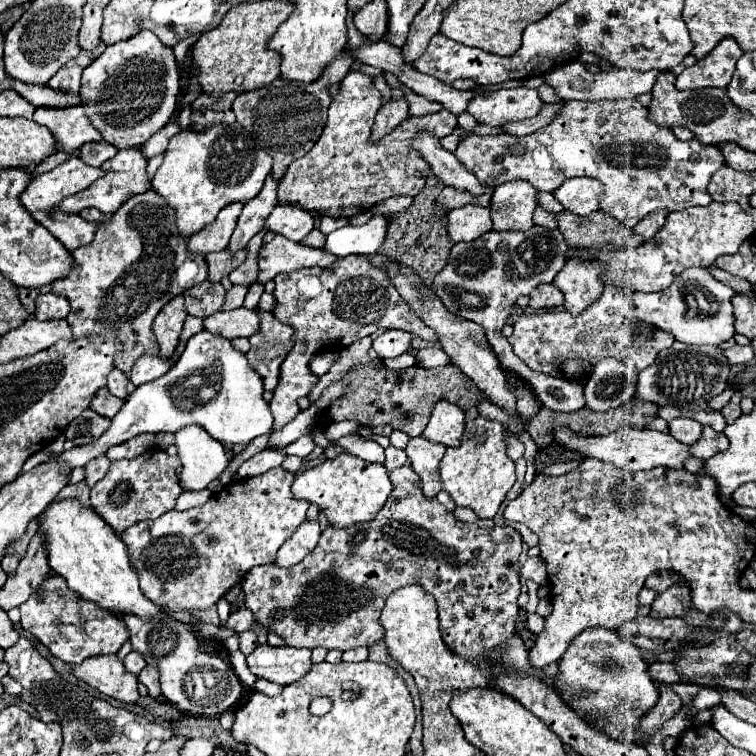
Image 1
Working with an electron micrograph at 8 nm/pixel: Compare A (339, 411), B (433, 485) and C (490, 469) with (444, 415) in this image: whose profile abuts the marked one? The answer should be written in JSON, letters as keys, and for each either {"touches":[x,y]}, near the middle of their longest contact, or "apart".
{"A":{"touches":[433,407]},"B":{"touches":[433,441]},"C":{"touches":[460,438]}}

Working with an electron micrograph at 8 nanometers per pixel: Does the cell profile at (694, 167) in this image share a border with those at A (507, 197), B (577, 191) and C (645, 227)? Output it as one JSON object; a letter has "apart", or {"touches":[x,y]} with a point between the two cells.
{"A":{"touches":[516,180]},"B":{"touches":[585,176]},"C":{"touches":[655,211]}}

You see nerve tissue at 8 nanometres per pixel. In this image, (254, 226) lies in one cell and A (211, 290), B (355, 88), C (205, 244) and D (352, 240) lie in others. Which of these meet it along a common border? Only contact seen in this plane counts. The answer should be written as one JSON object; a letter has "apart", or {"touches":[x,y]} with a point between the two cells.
{"A":"apart","B":{"touches":[277,191]},"C":{"touches":[235,225]},"D":"apart"}

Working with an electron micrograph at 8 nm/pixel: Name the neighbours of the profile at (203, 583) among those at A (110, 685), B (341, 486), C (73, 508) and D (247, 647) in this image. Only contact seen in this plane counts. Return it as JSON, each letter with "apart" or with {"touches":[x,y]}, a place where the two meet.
{"A":"apart","B":{"touches":[295,497]},"C":{"touches":[138,577]},"D":"apart"}

